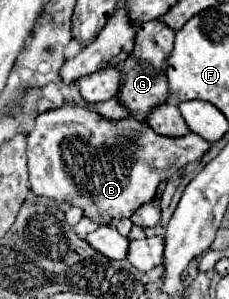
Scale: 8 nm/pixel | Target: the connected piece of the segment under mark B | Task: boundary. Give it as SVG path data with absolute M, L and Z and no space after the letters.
M65 103L59 109L41 113L35 119L35 127L27 137L29 181L35 195L55 199L57 203L69 201L71 205L81 207L85 217L105 225L111 219L131 217L131 213L143 203L153 201L161 181L177 173L177 169L185 167L187 163L199 161L209 151L209 147L211 145L195 133L187 133L185 137L163 137L157 135L147 123L139 123L133 117L111 123L91 109Z

